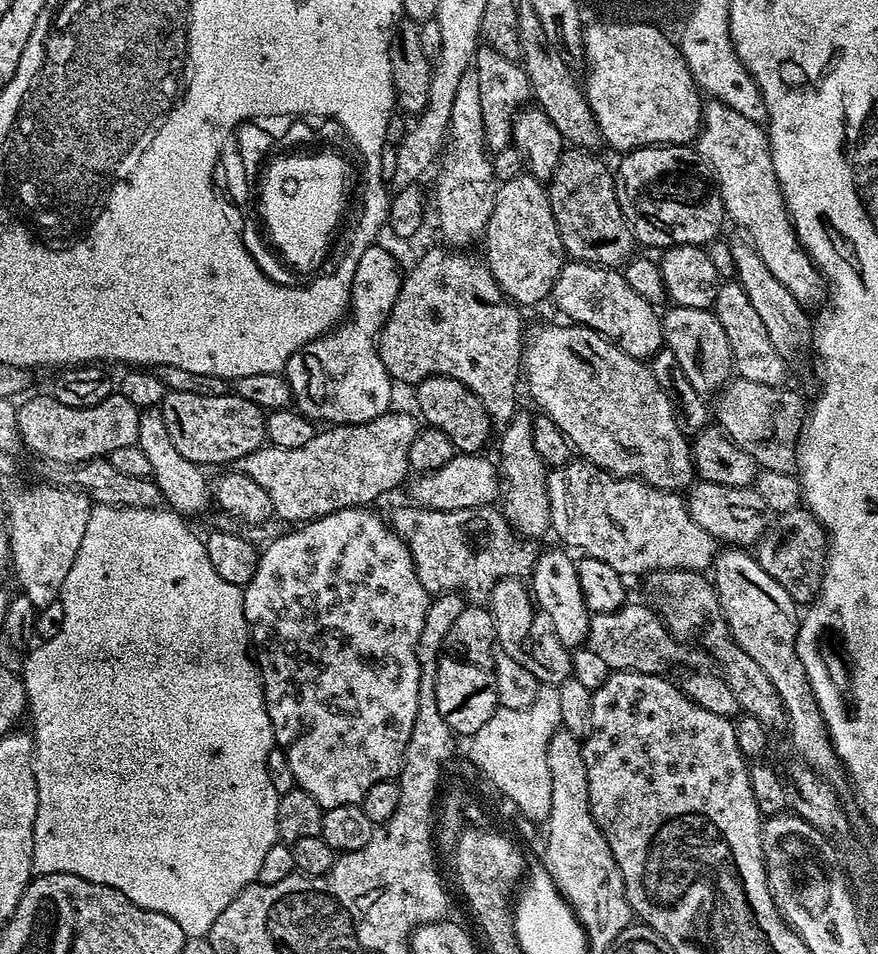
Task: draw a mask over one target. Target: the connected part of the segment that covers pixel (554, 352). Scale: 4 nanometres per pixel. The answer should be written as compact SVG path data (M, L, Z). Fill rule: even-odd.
M583 326L568 327L572 328L544 328L533 338L532 345L530 345L530 340L527 347L523 349L522 372L526 377L526 384L528 380L528 392L532 395L533 402L540 407L537 409L543 415L554 418L554 422L558 422L558 430L562 430L562 434L566 434L566 438L572 444L573 449L587 463L596 464L602 470L612 473L613 476L642 480L645 484L655 488L664 488L667 492L679 493L681 490L691 488L696 476L696 467L692 464L692 446L689 437L684 436L682 430L678 430L678 422L674 422L674 410L670 406L666 394L662 394L662 386L658 386L651 367L645 361L636 360L630 354L626 354L621 348L609 342L605 336L598 335L592 328L585 328Z

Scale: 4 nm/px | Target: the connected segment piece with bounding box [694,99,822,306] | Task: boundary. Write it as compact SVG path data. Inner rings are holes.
M709 99L704 104L704 119L694 147L716 177L727 219L745 232L741 233L750 241L758 258L766 262L770 274L774 274L800 304L811 306L822 285L820 269L796 239L796 229L784 204L784 193L774 174L767 131L757 121L738 114L738 110L730 110L722 101Z

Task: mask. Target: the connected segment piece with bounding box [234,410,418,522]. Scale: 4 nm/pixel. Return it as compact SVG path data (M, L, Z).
M386 411L370 422L325 427L306 446L259 448L236 461L235 471L250 474L270 494L273 513L284 520L296 520L292 522L316 520L343 508L375 505L379 496L394 491L410 476L410 442L416 437L418 420L411 411L396 411Z

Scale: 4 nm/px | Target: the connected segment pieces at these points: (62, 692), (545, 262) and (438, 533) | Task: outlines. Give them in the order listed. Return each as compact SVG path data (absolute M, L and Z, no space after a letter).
M96 504L90 514L90 522L86 522L86 534L82 534L82 546L78 546L78 554L74 558L74 566L70 568L70 574L66 576L66 582L60 591L60 601L65 610L62 621L61 633L51 639L52 642L52 666L46 666L48 670L48 720L50 720L50 746L54 746L54 754L58 754L58 762L64 762L64 780L70 780L72 794L78 794L78 804L82 808L84 804L84 816L88 816L84 828L80 828L78 836L78 864L72 864L72 874L78 878L86 878L95 884L105 884L130 898L139 908L145 908L158 914L166 914L182 926L185 937L204 938L214 926L218 914L230 906L230 902L243 888L256 880L258 866L262 866L262 858L270 846L278 843L276 835L276 823L278 822L278 802L280 796L270 783L268 773L268 759L274 747L272 735L272 723L270 714L264 705L264 686L260 683L260 673L253 657L250 655L250 629L244 617L244 594L241 588L230 582L225 582L214 570L214 562L210 562L208 545L203 539L200 540L188 529L189 521L178 513L161 506L156 508L124 508L114 505Z
M523 174L497 187L494 214L483 233L483 242L490 274L513 304L540 304L551 297L558 274L564 269L566 253L550 210L547 187L541 181Z
M419 506L396 508L390 515L390 523L395 532L404 539L404 545L410 550L412 561L418 574L418 582L430 594L458 592L473 605L484 606L492 599L494 586L500 580L511 576L527 577L536 564L538 555L537 541L525 538L513 528L499 507L467 508L466 510L430 510Z

